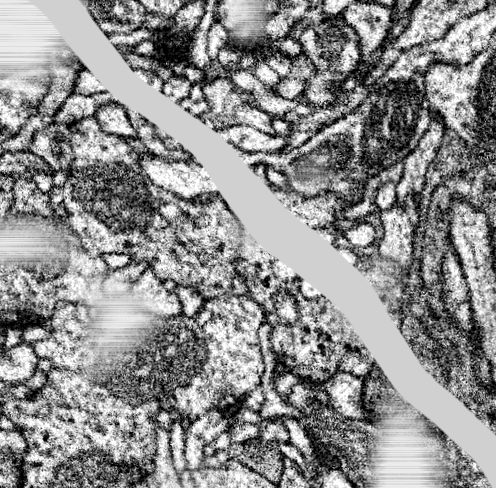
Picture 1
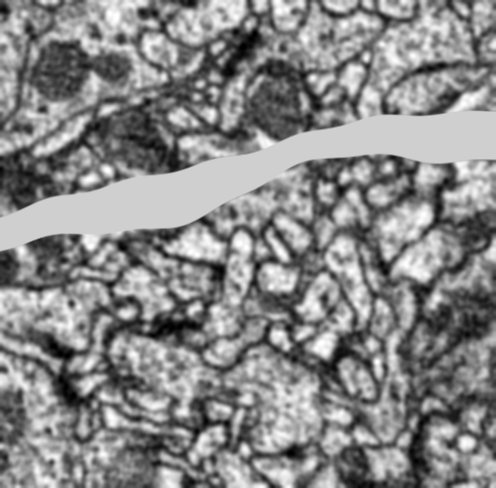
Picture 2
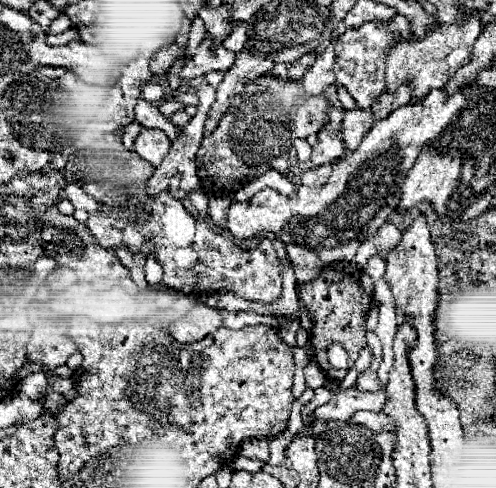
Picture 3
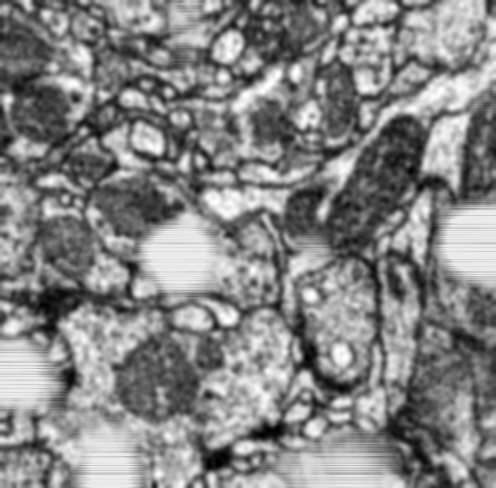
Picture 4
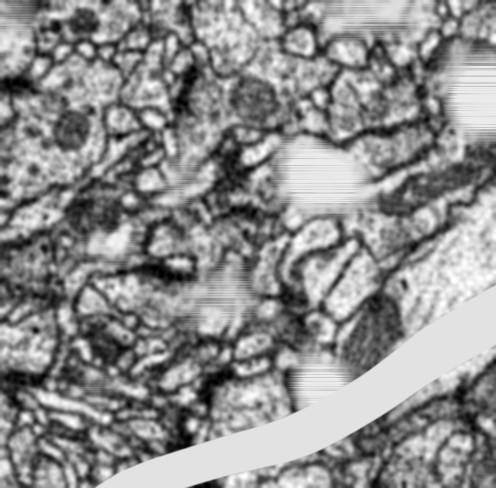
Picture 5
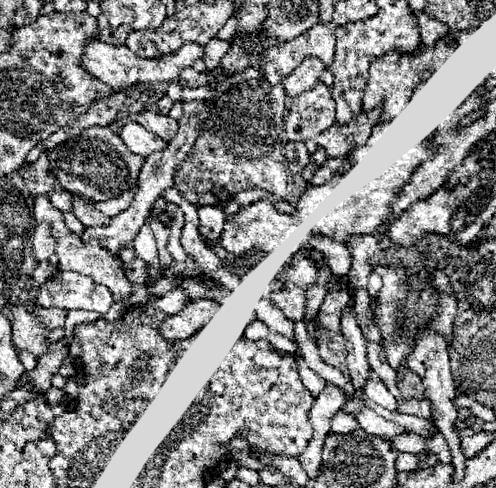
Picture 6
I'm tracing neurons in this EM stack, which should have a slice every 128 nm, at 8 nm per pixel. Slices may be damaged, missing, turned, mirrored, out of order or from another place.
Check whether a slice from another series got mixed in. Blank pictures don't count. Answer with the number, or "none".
none

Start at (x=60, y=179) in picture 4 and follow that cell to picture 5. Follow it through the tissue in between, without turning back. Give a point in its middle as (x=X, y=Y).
(x=160, y=298)

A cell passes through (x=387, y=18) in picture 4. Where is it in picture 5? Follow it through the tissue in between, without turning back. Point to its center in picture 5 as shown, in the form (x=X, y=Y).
(x=349, y=51)

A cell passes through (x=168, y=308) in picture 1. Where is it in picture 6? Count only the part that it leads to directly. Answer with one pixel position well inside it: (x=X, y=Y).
(x=198, y=312)

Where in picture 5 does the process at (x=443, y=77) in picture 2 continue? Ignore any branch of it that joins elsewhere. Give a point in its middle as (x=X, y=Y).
(x=363, y=160)

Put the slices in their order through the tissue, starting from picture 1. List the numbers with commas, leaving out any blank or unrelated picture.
1, 4, 3, 6, 2, 5

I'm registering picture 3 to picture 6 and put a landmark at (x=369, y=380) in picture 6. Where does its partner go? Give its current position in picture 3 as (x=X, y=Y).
(x=361, y=373)

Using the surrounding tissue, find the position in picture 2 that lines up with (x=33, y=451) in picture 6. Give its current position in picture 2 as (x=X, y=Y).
(x=62, y=468)

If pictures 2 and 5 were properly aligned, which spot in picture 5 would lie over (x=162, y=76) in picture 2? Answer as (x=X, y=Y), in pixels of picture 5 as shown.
(x=117, y=135)

